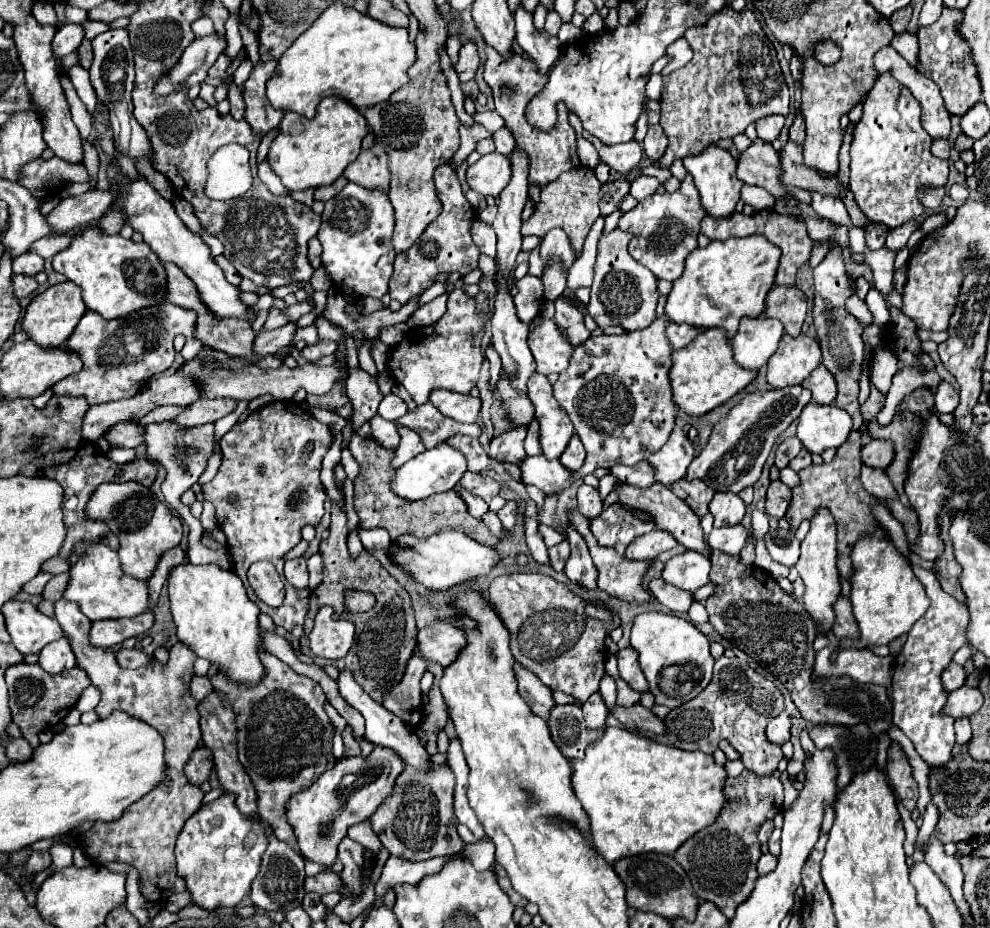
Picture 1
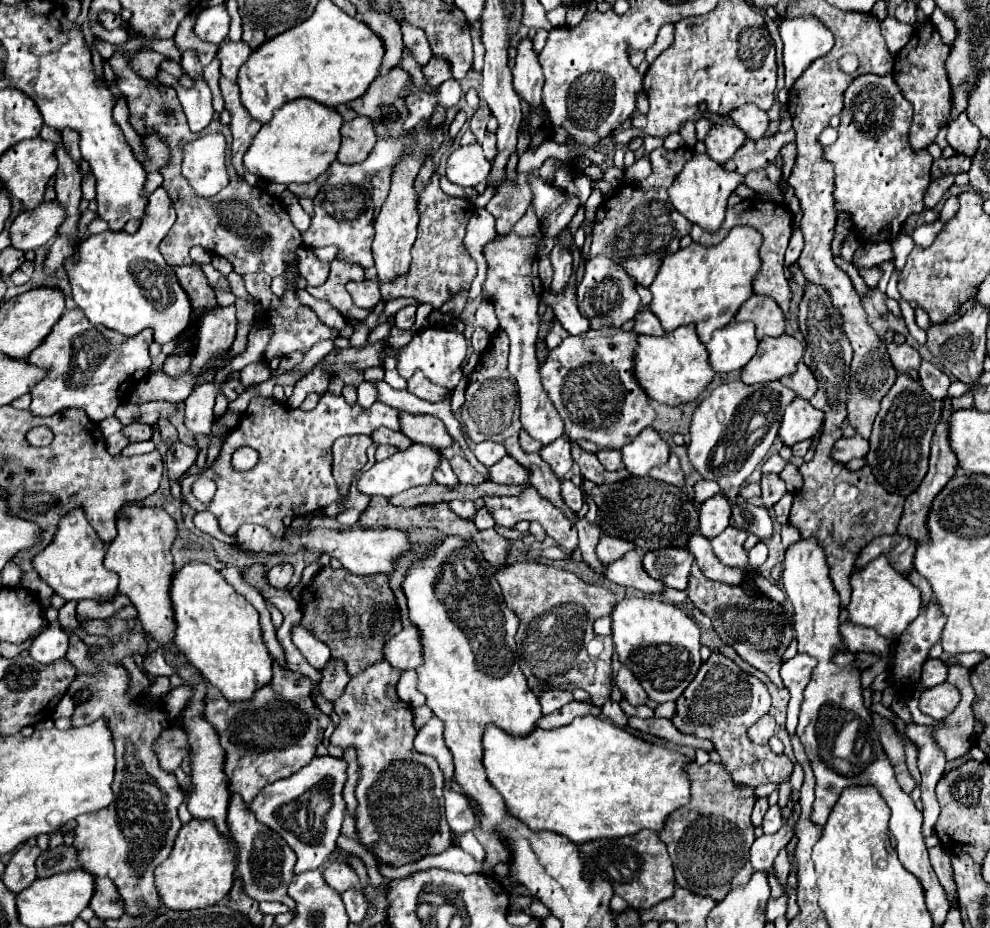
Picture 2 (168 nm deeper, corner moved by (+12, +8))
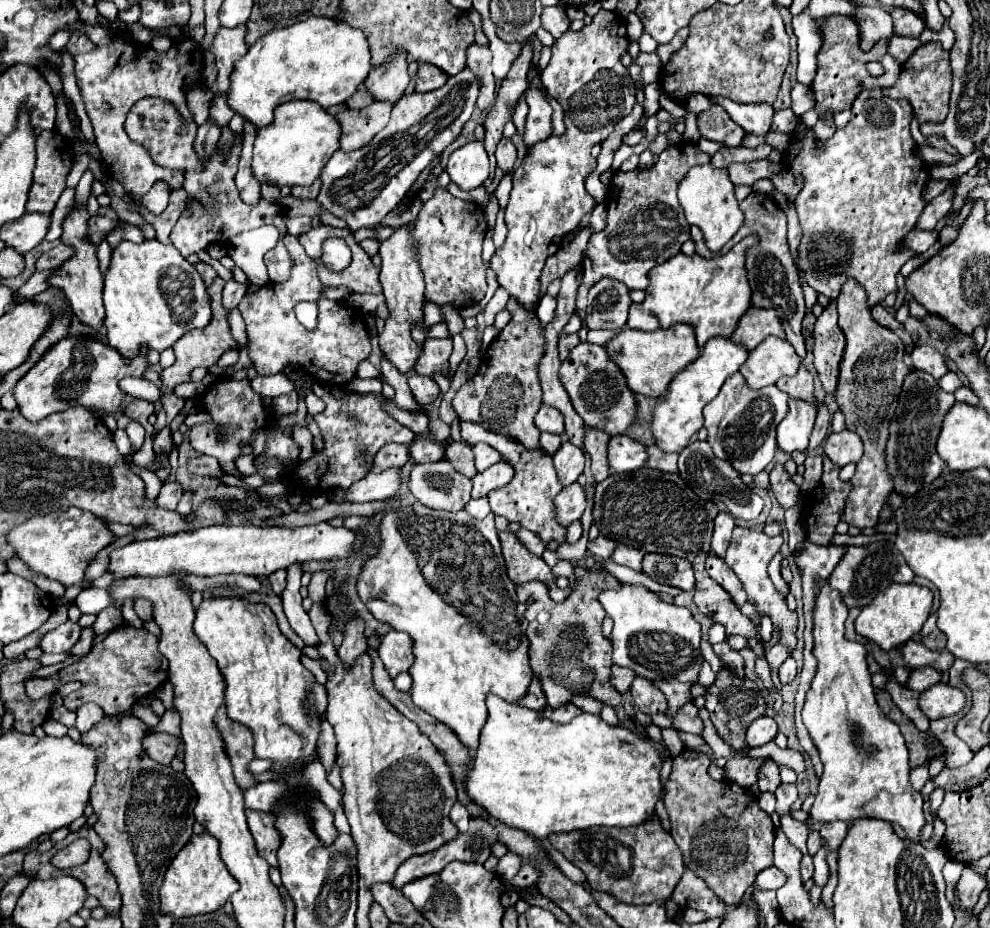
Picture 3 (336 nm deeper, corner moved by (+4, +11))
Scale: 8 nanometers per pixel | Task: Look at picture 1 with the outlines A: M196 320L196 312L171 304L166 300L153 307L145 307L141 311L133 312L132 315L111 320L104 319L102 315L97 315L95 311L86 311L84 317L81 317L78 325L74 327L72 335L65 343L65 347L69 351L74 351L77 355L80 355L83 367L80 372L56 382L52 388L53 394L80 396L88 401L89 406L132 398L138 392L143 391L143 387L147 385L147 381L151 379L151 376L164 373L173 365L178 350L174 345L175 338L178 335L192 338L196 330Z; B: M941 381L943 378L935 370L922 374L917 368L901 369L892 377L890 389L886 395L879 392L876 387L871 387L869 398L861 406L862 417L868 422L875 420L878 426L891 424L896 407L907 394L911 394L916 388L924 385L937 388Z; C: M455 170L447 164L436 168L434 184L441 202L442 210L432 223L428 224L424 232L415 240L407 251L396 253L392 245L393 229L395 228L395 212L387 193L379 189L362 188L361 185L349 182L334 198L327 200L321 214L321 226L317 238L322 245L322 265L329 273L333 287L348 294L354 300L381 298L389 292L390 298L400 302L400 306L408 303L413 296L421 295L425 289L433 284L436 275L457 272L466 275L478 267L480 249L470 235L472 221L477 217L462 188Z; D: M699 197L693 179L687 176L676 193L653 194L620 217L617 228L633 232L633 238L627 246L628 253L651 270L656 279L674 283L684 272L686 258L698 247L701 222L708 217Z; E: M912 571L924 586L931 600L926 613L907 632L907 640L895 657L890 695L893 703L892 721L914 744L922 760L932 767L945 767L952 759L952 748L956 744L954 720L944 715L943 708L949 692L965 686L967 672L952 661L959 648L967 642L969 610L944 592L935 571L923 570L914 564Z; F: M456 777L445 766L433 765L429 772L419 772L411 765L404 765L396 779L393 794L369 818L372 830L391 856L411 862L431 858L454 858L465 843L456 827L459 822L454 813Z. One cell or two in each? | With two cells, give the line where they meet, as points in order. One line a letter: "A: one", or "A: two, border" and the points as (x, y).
A: one
B: two, border (885, 395), (882, 407), (875, 419)
C: two, border (397, 253), (394, 257), (392, 272), (388, 280), (389, 291)
D: one
E: two, border (953, 661), (940, 675), (942, 686), (948, 692)
F: one

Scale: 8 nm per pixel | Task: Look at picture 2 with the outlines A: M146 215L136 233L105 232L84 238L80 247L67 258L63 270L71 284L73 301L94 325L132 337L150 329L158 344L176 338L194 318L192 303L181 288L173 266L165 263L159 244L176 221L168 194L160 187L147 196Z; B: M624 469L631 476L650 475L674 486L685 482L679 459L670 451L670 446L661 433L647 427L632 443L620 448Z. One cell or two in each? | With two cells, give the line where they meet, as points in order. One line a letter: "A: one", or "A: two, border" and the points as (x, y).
A: one
B: two, border (671, 453), (663, 463), (656, 465), (649, 474)

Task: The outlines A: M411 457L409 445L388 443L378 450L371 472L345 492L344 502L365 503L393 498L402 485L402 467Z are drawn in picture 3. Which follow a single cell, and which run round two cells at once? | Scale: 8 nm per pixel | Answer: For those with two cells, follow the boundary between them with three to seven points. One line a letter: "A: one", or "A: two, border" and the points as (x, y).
A: two, border (401, 467), (390, 466), (379, 472), (371, 472)

